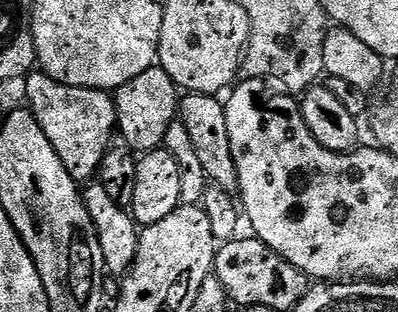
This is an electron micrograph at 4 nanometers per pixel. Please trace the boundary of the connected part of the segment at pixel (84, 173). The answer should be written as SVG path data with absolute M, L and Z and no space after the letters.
M43 71L29 73L23 85L28 96L27 108L32 110L34 119L38 119L38 127L46 131L50 147L58 151L62 167L66 167L78 183L91 182L99 174L102 159L118 133L115 100L105 90L67 85Z

